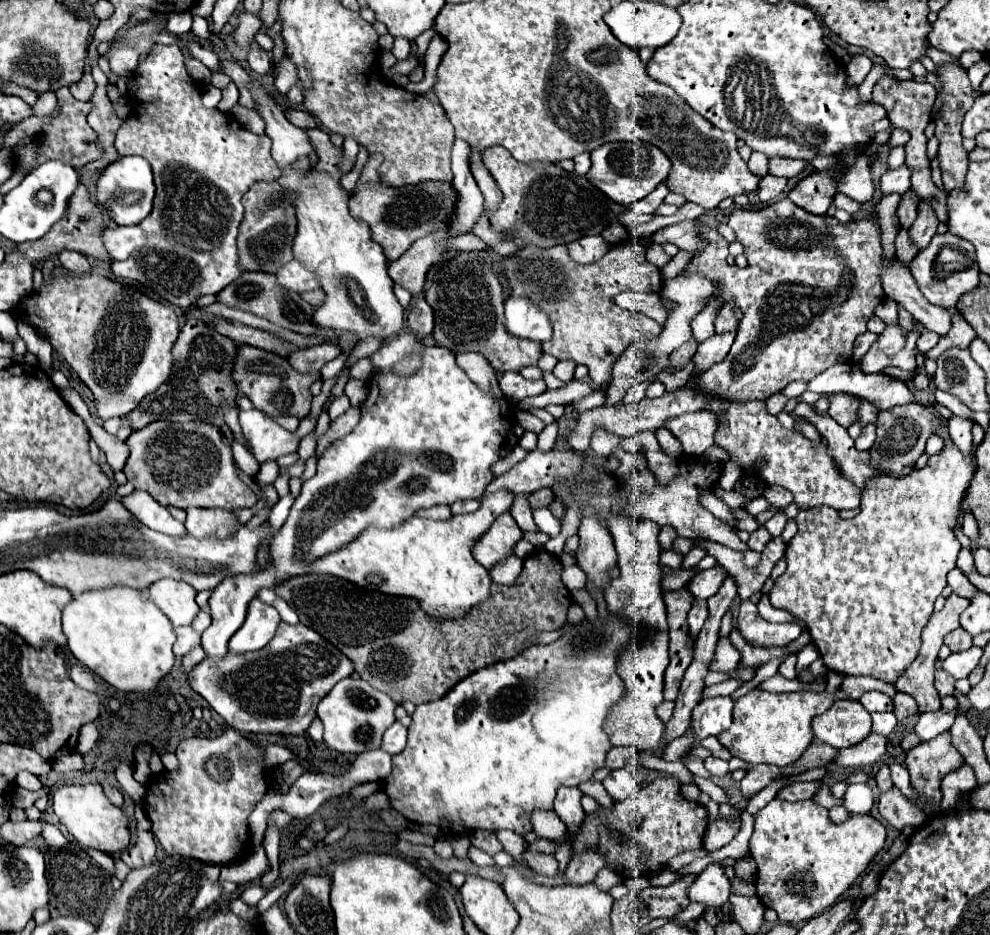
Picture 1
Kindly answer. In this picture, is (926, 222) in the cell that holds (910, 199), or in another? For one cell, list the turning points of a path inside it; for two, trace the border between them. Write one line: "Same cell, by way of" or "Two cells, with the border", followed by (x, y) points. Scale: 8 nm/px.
Two cells, with the border (909, 229), (909, 227), (912, 226), (912, 224), (916, 221), (918, 206), (921, 200)

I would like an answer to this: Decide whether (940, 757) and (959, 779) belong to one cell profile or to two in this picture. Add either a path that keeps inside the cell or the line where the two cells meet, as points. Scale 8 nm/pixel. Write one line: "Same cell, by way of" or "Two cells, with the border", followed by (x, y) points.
Two cells, with the border (940, 807), (942, 799), (942, 780), (950, 772), (957, 770), (958, 768), (960, 768), (960, 766), (962, 766), (962, 764), (965, 763)

